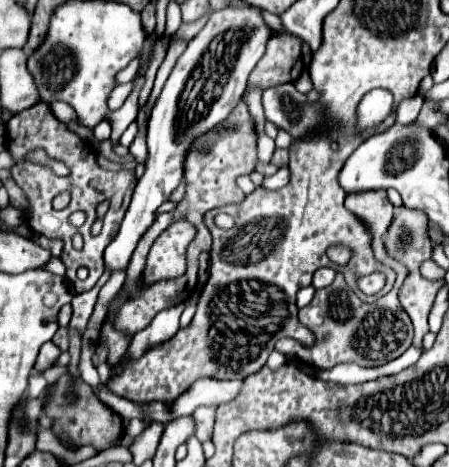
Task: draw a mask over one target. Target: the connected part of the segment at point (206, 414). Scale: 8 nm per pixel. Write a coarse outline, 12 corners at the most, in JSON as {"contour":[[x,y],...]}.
{"contour":[[198,407],[194,435],[198,441],[212,437],[216,407]]}

